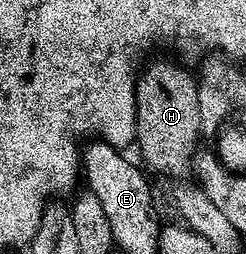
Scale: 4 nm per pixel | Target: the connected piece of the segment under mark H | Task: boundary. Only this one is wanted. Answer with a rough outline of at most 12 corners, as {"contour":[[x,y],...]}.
{"contour":[[160,59],[136,81],[135,146],[149,172],[187,176],[197,80]]}

